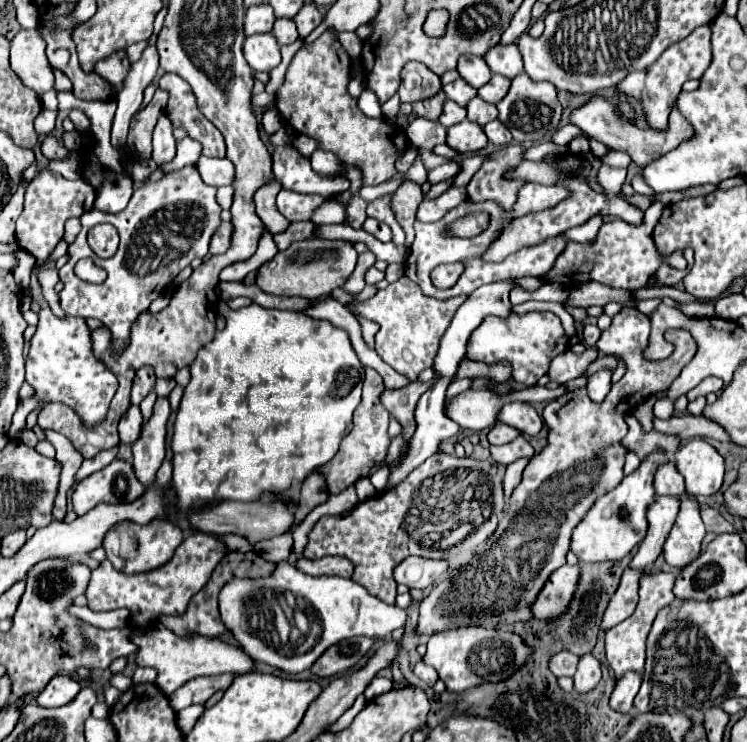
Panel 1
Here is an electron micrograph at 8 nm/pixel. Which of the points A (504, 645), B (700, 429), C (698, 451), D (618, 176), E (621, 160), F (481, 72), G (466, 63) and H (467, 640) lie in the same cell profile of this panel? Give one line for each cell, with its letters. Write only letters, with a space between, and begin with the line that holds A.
A H
B
C
D
E
F G

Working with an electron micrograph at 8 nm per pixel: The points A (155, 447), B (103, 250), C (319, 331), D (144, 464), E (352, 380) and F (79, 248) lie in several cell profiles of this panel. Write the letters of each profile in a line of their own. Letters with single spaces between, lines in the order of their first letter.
A D
B
C E
F

